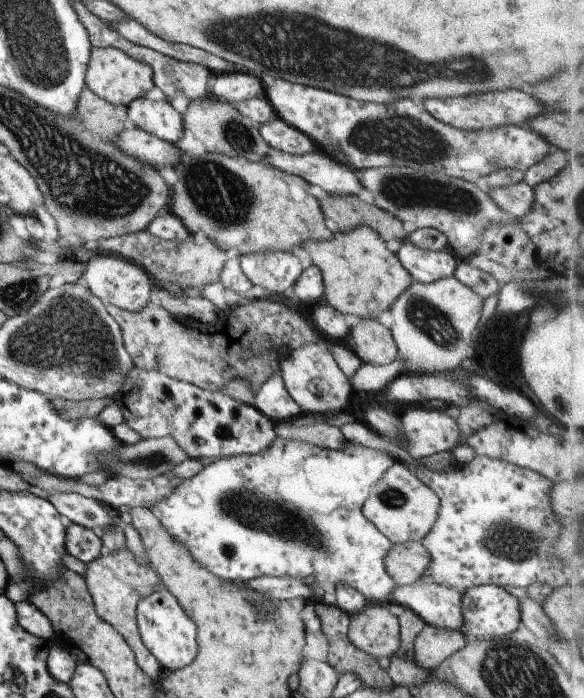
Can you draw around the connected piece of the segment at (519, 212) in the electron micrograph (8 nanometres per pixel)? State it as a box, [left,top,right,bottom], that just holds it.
[487,183,534,220]

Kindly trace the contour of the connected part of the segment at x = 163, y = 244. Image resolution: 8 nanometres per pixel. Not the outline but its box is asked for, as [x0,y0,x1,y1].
[96,230,226,291]

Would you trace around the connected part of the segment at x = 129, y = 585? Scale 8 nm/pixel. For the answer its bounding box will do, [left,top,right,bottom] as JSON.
[82,546,163,680]

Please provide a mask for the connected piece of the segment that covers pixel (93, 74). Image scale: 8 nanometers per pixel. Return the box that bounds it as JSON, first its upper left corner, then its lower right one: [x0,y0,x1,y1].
[84,47,154,108]

